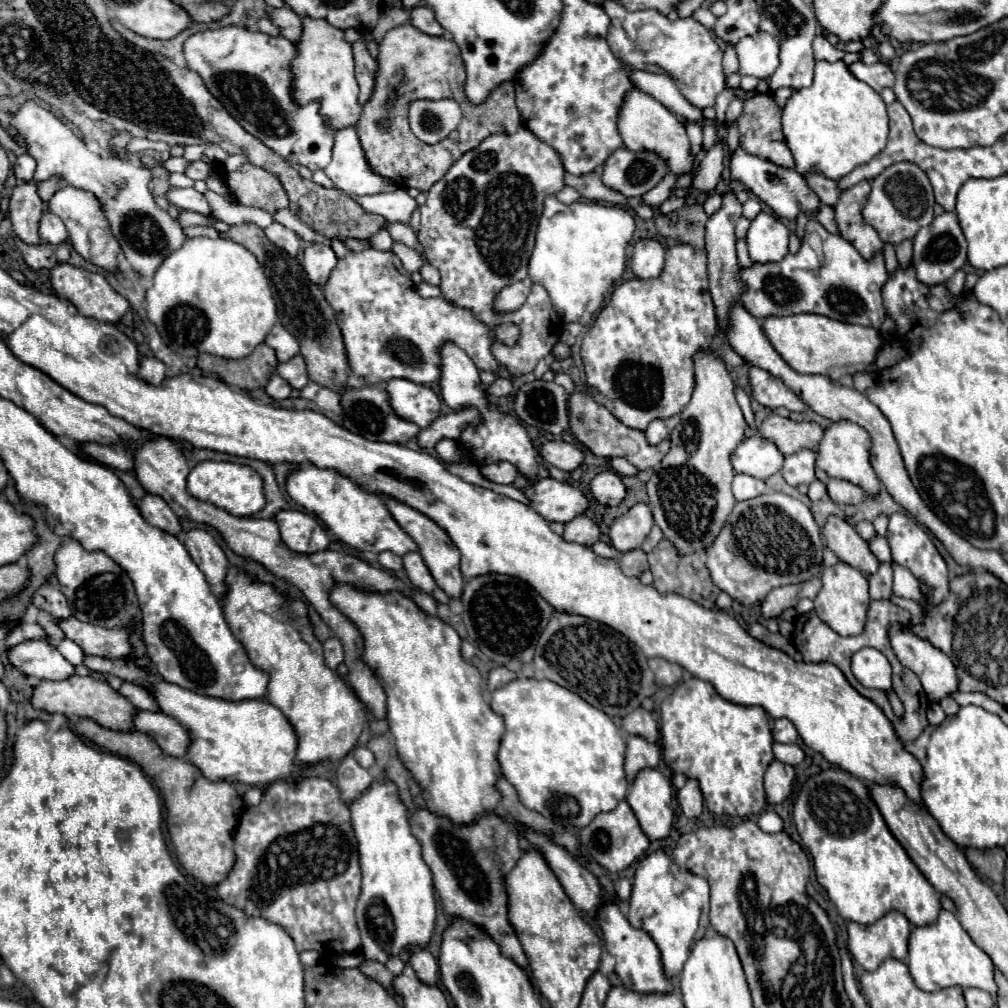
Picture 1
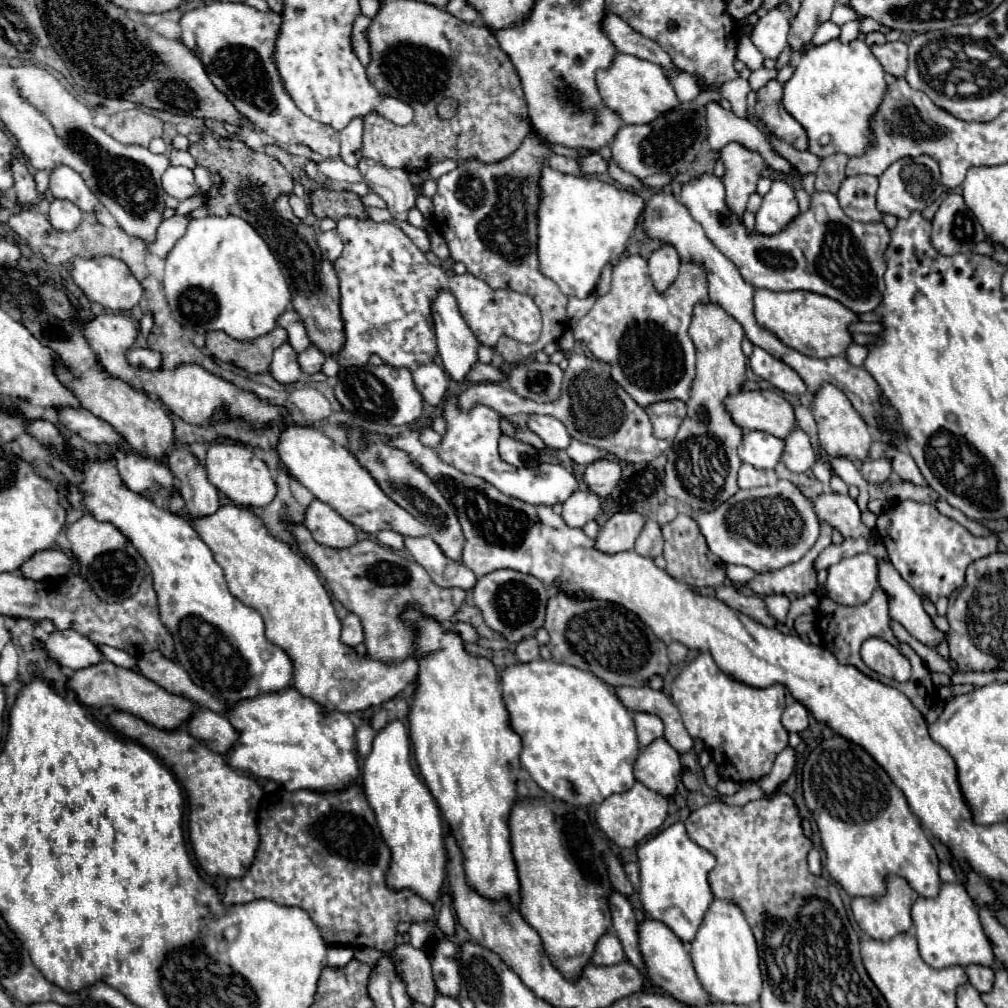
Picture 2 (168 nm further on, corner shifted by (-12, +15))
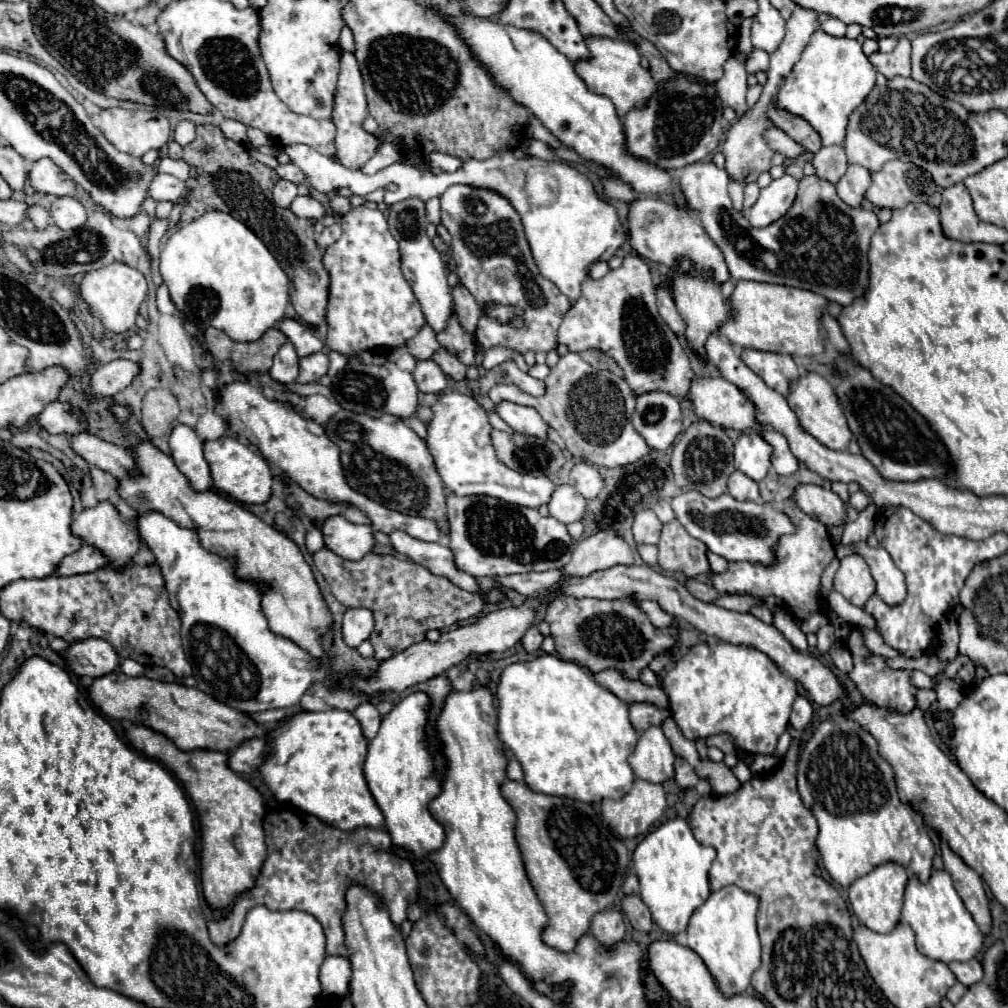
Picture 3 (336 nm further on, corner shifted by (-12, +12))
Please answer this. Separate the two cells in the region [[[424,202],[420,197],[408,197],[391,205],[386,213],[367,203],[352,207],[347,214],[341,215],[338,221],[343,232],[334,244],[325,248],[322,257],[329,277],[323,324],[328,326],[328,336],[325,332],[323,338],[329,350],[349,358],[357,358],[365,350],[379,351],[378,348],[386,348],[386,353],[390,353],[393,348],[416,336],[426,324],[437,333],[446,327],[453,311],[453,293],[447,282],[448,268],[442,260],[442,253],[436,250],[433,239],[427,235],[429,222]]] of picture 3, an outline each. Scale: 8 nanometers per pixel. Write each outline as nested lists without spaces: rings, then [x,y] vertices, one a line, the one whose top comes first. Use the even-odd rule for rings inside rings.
[[[408,197],[391,205],[386,217],[390,233],[398,241],[400,248],[402,275],[414,291],[427,324],[438,333],[446,327],[449,316],[452,315],[454,299],[447,282],[448,268],[442,260],[442,253],[436,250],[433,239],[427,235],[429,222],[424,202],[420,197]]]
[[[373,204],[351,208],[338,220],[343,230],[340,238],[323,251],[322,263],[329,277],[329,293],[326,317],[323,326],[328,326],[323,336],[329,350],[335,350],[349,358],[357,358],[365,350],[379,351],[402,346],[411,340],[427,324],[420,303],[414,291],[404,279],[401,271],[401,255],[398,241],[390,233],[386,213],[382,213]]]

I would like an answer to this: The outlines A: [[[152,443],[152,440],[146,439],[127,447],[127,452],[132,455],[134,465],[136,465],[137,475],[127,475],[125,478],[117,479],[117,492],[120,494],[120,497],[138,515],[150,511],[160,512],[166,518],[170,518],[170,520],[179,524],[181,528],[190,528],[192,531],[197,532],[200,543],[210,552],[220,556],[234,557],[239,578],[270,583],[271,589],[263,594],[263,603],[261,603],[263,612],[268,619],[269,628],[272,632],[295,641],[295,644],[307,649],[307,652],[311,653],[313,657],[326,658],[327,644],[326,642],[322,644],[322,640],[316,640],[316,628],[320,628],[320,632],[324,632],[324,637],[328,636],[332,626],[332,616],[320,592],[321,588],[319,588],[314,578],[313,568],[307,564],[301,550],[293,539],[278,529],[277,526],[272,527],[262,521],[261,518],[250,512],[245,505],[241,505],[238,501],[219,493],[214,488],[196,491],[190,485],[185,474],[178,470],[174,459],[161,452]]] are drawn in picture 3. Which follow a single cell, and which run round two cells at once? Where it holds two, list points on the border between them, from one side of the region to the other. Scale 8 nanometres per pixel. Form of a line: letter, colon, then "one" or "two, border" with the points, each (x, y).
A: one

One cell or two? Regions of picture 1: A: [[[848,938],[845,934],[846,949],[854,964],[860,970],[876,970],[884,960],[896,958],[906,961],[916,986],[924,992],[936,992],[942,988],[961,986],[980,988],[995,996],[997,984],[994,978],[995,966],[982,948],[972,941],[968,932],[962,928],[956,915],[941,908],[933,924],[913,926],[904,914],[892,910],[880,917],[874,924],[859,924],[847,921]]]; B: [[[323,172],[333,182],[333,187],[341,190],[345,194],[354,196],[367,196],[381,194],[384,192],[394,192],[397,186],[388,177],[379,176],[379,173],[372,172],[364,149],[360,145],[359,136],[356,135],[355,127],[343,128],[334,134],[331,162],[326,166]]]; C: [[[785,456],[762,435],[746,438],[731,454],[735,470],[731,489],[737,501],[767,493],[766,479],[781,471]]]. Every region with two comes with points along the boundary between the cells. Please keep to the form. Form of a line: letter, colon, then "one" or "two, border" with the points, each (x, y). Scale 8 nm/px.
A: two, border (913, 926), (907, 939), (905, 960)
B: one
C: two, border (735, 473), (745, 473), (764, 481)

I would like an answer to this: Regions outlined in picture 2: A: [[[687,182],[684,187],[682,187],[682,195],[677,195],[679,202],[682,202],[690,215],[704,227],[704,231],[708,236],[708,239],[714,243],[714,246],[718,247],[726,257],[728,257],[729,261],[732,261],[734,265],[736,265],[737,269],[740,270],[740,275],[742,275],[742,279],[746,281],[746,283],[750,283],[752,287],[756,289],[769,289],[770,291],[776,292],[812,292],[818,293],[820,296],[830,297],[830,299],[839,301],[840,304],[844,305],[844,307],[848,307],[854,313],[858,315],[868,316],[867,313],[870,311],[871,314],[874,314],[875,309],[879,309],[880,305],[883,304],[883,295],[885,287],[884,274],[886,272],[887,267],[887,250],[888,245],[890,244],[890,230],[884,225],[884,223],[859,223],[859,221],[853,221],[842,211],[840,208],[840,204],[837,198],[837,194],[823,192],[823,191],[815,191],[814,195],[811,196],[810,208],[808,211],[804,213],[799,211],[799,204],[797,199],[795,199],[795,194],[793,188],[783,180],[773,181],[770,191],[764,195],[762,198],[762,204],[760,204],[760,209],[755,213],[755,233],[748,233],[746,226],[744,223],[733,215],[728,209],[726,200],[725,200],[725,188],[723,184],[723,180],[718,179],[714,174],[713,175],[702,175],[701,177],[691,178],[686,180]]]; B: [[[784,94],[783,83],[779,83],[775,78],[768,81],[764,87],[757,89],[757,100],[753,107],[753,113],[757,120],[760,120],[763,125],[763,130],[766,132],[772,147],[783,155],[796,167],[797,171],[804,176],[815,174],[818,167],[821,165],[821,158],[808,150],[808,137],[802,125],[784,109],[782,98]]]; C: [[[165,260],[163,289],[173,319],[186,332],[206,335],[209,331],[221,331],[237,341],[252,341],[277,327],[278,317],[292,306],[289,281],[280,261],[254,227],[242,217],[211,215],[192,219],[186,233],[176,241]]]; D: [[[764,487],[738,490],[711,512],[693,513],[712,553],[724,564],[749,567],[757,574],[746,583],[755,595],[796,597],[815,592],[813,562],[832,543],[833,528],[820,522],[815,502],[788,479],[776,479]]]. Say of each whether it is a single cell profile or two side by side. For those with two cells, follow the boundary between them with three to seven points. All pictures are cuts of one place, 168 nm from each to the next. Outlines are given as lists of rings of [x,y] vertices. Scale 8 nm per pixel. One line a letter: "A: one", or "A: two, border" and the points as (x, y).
A: two, border (800, 212), (774, 234), (765, 235), (757, 231), (755, 232)
B: two, border (767, 134), (770, 133), (777, 136), (794, 148), (807, 150)
C: one
D: two, border (821, 522), (819, 535), (815, 542), (798, 560), (782, 568), (757, 573)

